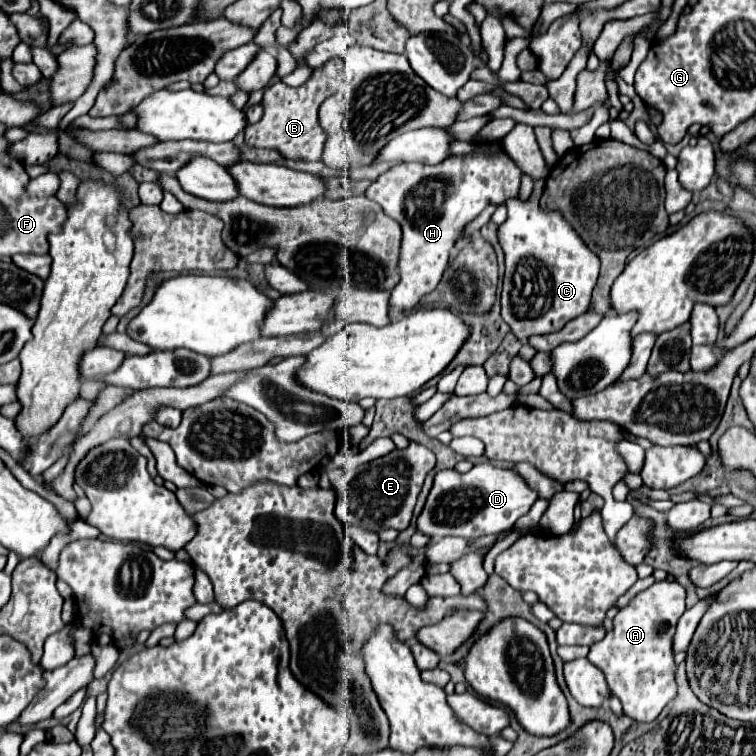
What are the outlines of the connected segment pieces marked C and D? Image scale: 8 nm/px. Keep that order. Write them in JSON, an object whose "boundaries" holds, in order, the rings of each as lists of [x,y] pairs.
{"boundaries":[[[[540,186],[522,202],[506,202],[508,220],[498,230],[498,240],[504,250],[504,280],[502,280],[502,318],[510,326],[516,340],[524,342],[532,336],[544,336],[560,330],[566,322],[586,314],[592,306],[592,290],[598,280],[600,260],[580,240],[560,212],[544,212],[538,206]]],[[[490,462],[476,464],[470,472],[458,474],[456,470],[442,470],[434,478],[432,492],[418,516],[418,530],[430,538],[462,536],[466,540],[510,530],[514,522],[524,516],[538,500],[520,474],[510,468],[498,468]]]]}

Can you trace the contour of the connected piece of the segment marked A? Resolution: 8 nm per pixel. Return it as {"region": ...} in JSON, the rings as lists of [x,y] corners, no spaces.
{"region":[[[654,582],[648,590],[638,592],[612,620],[612,630],[604,640],[592,644],[588,660],[598,666],[610,690],[620,698],[624,714],[638,722],[652,722],[662,708],[676,696],[672,636],[678,618],[684,614],[686,590],[674,582]]]}

